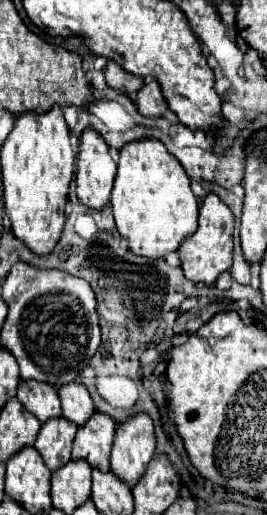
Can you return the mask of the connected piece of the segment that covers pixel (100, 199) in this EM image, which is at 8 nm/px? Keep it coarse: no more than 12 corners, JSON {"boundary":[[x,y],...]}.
{"boundary":[[94,129],[80,137],[76,195],[102,211],[116,163]]}

